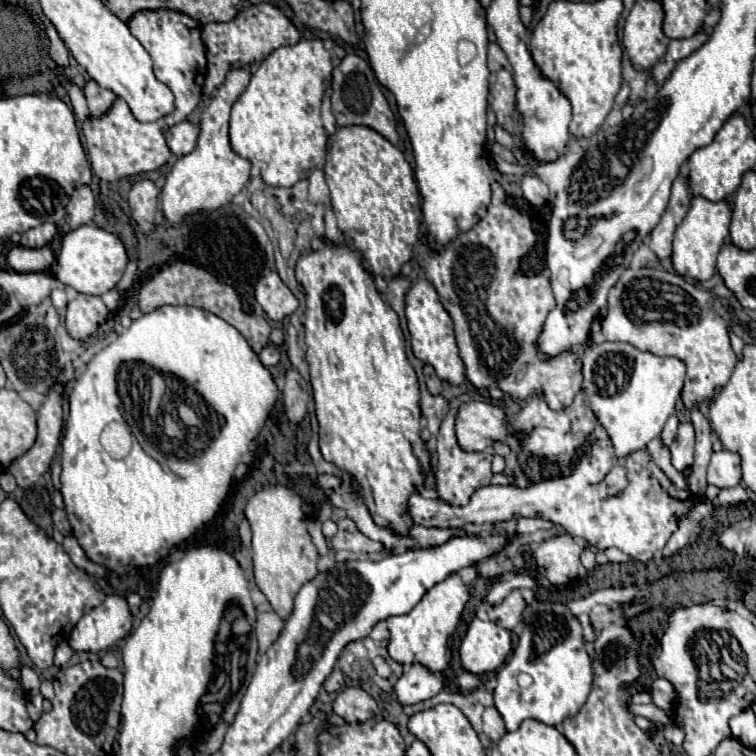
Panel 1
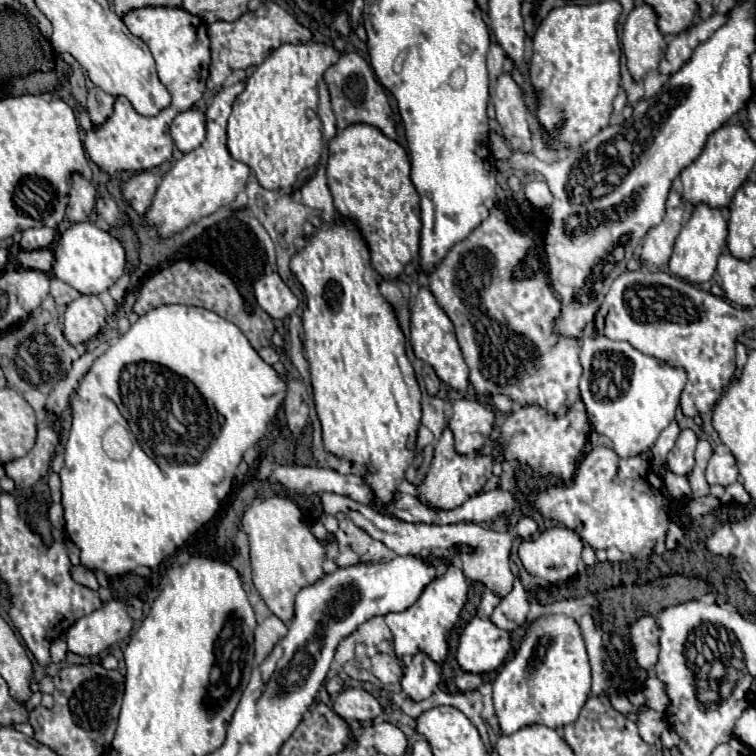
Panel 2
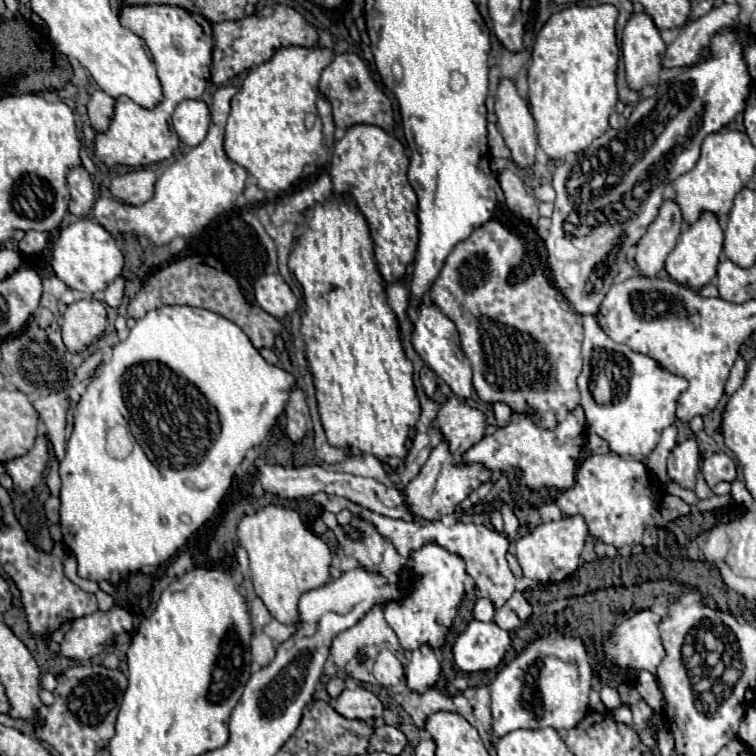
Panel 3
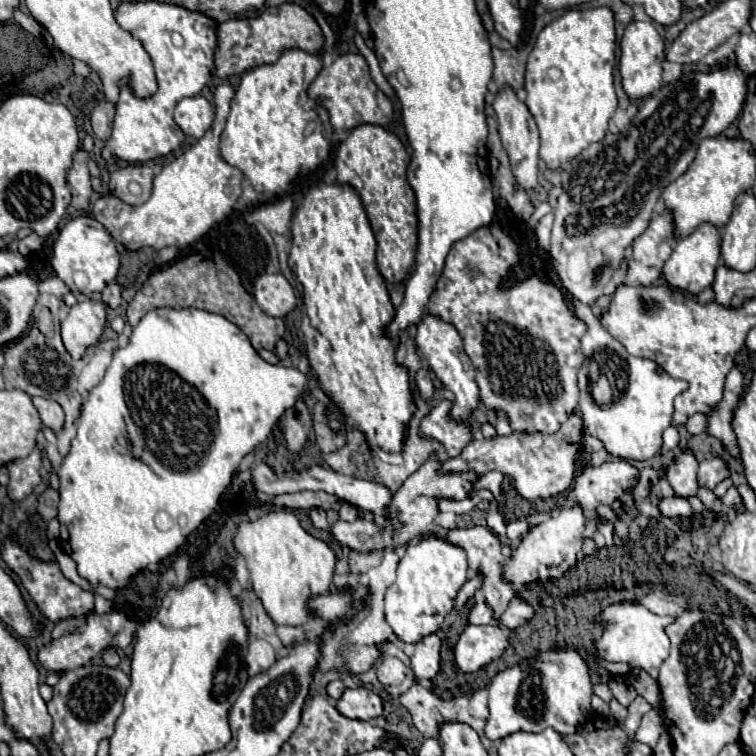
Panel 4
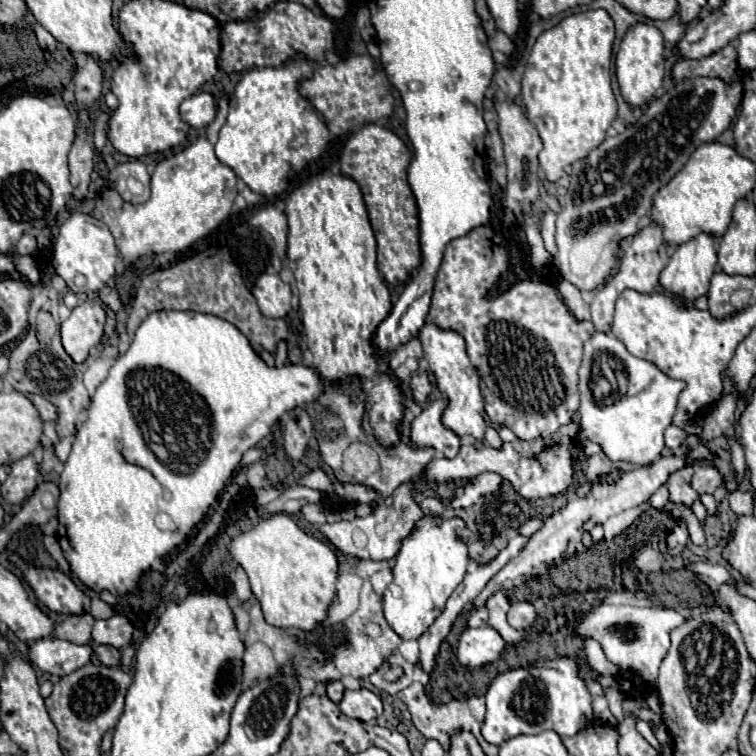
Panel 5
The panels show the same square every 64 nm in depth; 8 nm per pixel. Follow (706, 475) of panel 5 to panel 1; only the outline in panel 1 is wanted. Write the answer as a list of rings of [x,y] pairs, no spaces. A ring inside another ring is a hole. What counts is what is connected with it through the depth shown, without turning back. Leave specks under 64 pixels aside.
[[[728,450],[714,452],[708,464],[708,484],[718,488],[732,488],[740,484],[740,456]]]

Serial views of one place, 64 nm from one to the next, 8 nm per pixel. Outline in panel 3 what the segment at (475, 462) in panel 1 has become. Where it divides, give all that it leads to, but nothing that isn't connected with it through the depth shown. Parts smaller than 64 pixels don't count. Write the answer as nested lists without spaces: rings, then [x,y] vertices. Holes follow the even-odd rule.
[[[440,442],[428,456],[426,464],[420,468],[418,476],[414,480],[408,482],[408,486],[404,488],[404,498],[406,498],[406,508],[408,512],[420,520],[420,522],[434,522],[440,520],[440,516],[454,512],[456,504],[460,504],[472,490],[476,490],[480,484],[488,482],[490,478],[490,470],[486,470],[480,464],[472,464],[472,466],[456,466],[454,456],[448,452],[448,444]]]

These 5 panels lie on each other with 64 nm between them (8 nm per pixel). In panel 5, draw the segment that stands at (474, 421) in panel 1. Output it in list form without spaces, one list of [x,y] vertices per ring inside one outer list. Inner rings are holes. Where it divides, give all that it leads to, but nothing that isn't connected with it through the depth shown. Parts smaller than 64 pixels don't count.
[[[446,400],[430,402],[420,416],[416,416],[410,424],[410,446],[412,448],[434,448],[442,452],[446,458],[456,456],[460,448],[460,438],[444,428],[440,416],[446,408]]]

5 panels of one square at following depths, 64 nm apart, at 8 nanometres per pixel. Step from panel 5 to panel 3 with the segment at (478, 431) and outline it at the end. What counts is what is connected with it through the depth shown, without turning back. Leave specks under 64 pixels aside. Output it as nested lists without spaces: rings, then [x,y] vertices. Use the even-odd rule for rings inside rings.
[[[422,302],[418,308],[418,316],[414,320],[414,332],[412,332],[412,344],[420,358],[452,388],[452,392],[460,398],[466,400],[472,396],[474,386],[472,386],[472,366],[466,358],[466,354],[460,348],[460,336],[450,318],[446,318],[434,304]]]

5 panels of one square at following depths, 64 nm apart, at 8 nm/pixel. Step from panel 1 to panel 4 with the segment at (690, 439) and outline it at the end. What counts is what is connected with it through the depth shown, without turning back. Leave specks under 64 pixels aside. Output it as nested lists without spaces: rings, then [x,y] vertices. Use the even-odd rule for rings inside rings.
[[[690,450],[674,458],[674,462],[668,466],[668,472],[666,472],[666,478],[674,490],[674,496],[678,498],[696,496],[696,490],[698,490],[696,468],[698,468],[698,462]]]

